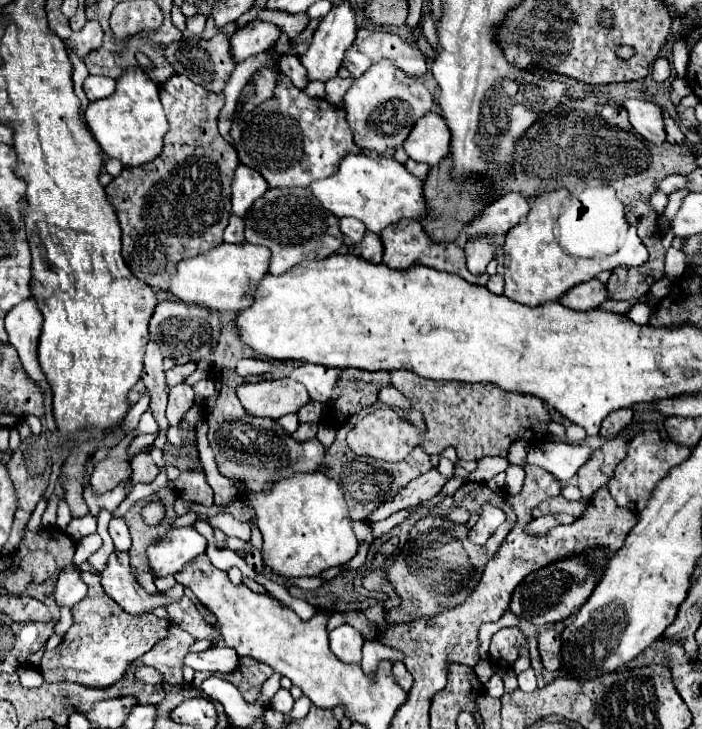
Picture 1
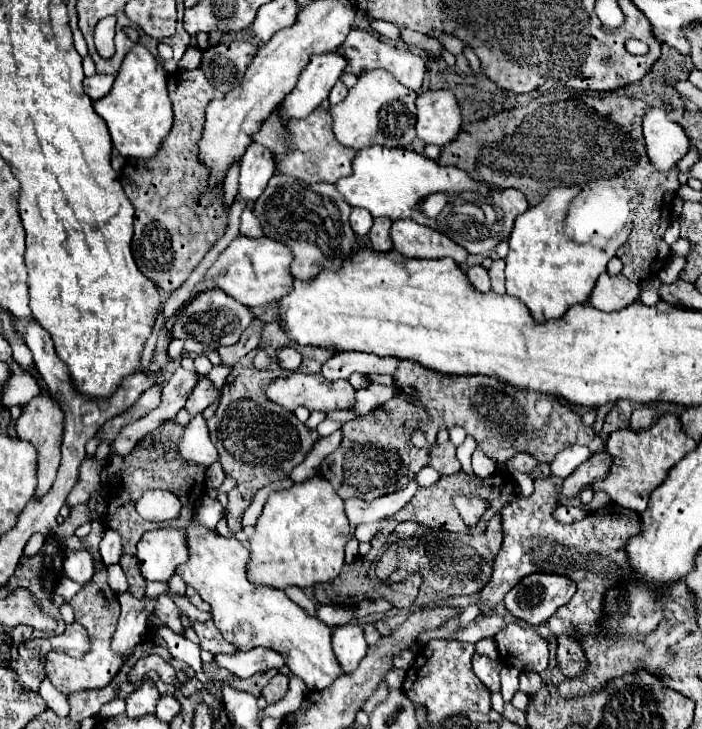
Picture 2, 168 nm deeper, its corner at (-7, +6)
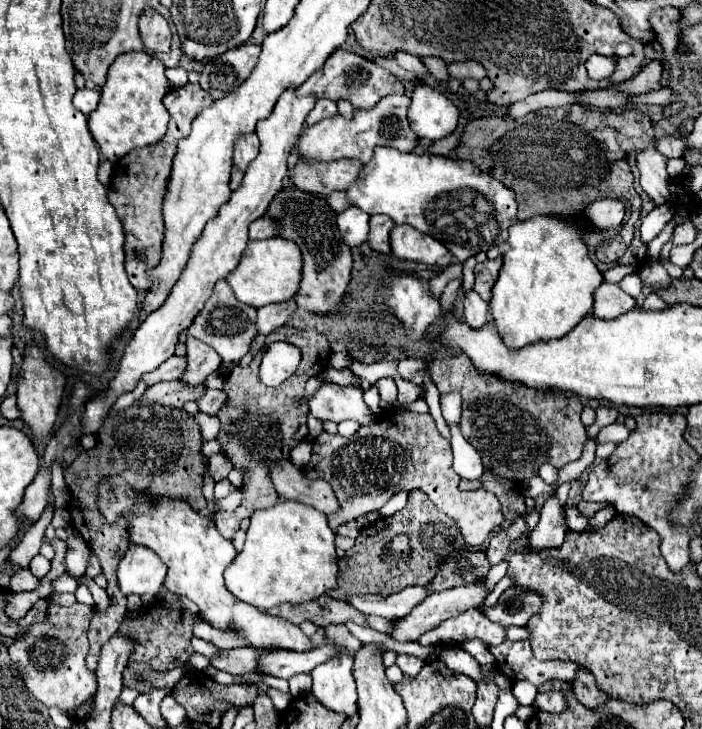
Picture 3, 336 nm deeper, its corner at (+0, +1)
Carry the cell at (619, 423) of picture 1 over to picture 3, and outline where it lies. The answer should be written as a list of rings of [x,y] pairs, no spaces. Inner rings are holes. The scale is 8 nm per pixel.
[[[598,406],[596,414],[598,414],[598,416],[596,416],[596,422],[588,428],[588,436],[590,436],[590,438],[596,438],[596,434],[598,434],[604,426],[614,424],[620,412],[618,412],[618,408],[612,408],[612,406]]]

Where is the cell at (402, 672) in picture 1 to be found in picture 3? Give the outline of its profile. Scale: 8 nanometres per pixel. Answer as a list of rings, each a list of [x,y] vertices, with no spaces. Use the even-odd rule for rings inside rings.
[[[328,624],[324,628],[324,634],[334,646],[344,646],[346,650],[352,650],[352,654],[362,646],[362,642],[356,636],[352,636],[344,624]]]

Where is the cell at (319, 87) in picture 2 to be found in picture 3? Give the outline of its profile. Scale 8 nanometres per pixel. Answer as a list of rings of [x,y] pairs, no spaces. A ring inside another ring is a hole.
[[[292,88],[280,96],[274,112],[266,120],[258,122],[256,134],[260,138],[260,154],[250,162],[240,188],[232,192],[232,198],[228,200],[228,204],[220,208],[214,220],[206,222],[200,238],[192,246],[186,268],[182,270],[166,302],[156,312],[152,312],[142,322],[142,326],[134,332],[130,344],[124,348],[124,354],[118,362],[116,376],[108,382],[108,388],[106,388],[108,394],[100,394],[100,398],[92,398],[92,402],[84,406],[84,434],[96,434],[102,422],[106,420],[108,412],[112,410],[114,402],[118,400],[118,396],[134,390],[144,374],[148,374],[150,370],[156,370],[164,360],[168,360],[174,354],[178,336],[192,324],[192,318],[204,308],[206,300],[212,294],[214,284],[220,278],[226,278],[238,266],[240,256],[248,244],[248,226],[266,214],[268,202],[272,202],[272,198],[284,188],[286,160],[314,104],[316,104],[314,96],[296,96]]]

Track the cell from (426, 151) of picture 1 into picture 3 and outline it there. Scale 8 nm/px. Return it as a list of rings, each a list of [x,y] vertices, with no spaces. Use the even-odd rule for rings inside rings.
[[[418,84],[412,92],[408,120],[412,130],[426,140],[440,140],[454,132],[458,124],[458,108],[438,90]]]

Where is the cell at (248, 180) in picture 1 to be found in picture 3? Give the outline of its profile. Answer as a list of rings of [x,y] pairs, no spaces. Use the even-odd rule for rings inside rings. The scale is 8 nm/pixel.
[[[244,134],[244,138],[236,140],[236,148],[234,148],[234,164],[240,170],[246,170],[246,166],[258,156],[258,136],[252,134]]]

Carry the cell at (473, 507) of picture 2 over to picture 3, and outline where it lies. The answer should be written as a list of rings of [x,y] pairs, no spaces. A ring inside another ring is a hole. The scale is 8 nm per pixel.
[[[386,412],[376,424],[360,426],[350,438],[322,432],[314,440],[312,458],[302,470],[308,478],[320,476],[332,484],[340,502],[340,510],[328,516],[328,524],[334,532],[338,526],[366,512],[380,510],[396,492],[410,492],[416,488],[426,492],[430,500],[458,524],[470,546],[482,544],[502,522],[500,502],[492,492],[484,488],[468,492],[458,490],[460,476],[452,470],[450,442],[436,430],[436,422],[430,414]]]

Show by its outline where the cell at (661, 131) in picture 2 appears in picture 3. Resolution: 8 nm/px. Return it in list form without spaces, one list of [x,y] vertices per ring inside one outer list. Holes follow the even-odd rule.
[[[650,144],[644,152],[638,154],[638,168],[640,168],[640,186],[654,202],[654,206],[666,204],[672,196],[668,190],[668,174],[666,174],[666,158]]]

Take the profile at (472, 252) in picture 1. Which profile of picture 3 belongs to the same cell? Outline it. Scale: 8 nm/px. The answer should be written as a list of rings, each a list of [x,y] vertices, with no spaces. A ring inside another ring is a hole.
[[[470,290],[464,300],[464,322],[474,330],[488,322],[488,304],[474,290]]]

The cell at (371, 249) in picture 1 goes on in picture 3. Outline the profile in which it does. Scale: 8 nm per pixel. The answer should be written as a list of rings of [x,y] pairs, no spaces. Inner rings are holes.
[[[376,214],[370,216],[370,234],[368,234],[368,244],[372,250],[390,254],[390,230],[394,228],[394,222],[388,216]]]

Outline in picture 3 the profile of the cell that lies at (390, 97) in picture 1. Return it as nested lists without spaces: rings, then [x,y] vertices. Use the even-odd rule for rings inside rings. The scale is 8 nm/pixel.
[[[392,94],[382,98],[372,110],[354,110],[352,120],[344,120],[344,116],[338,114],[330,120],[320,120],[314,126],[304,126],[298,138],[298,160],[330,162],[338,158],[358,158],[362,164],[368,164],[376,146],[390,146],[400,152],[412,152],[418,146],[420,138],[416,138],[408,124],[408,106],[408,96]]]

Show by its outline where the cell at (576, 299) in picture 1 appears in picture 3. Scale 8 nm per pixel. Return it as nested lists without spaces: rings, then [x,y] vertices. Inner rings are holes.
[[[602,282],[600,288],[594,292],[594,316],[602,320],[618,318],[628,310],[636,308],[636,300],[620,290],[618,284]]]

